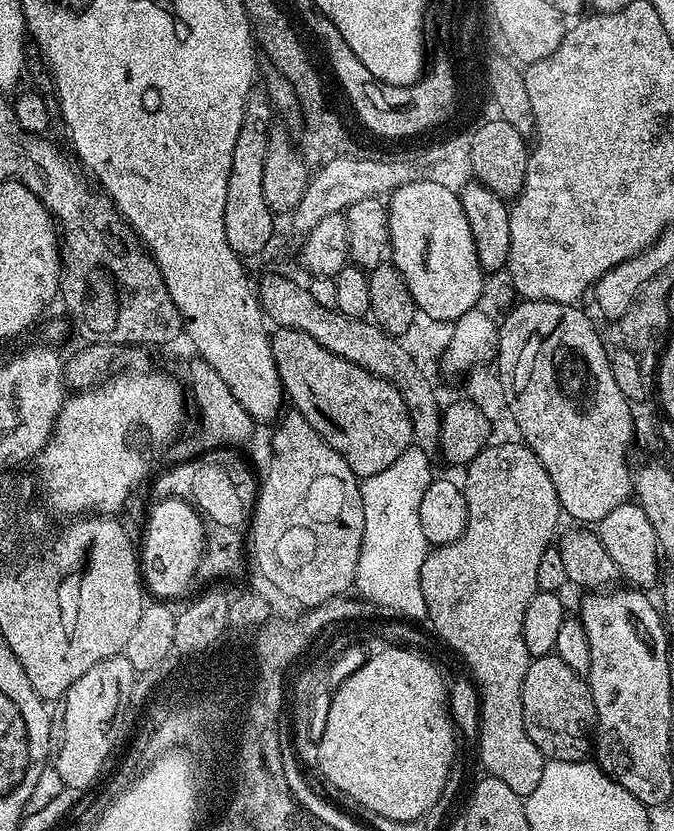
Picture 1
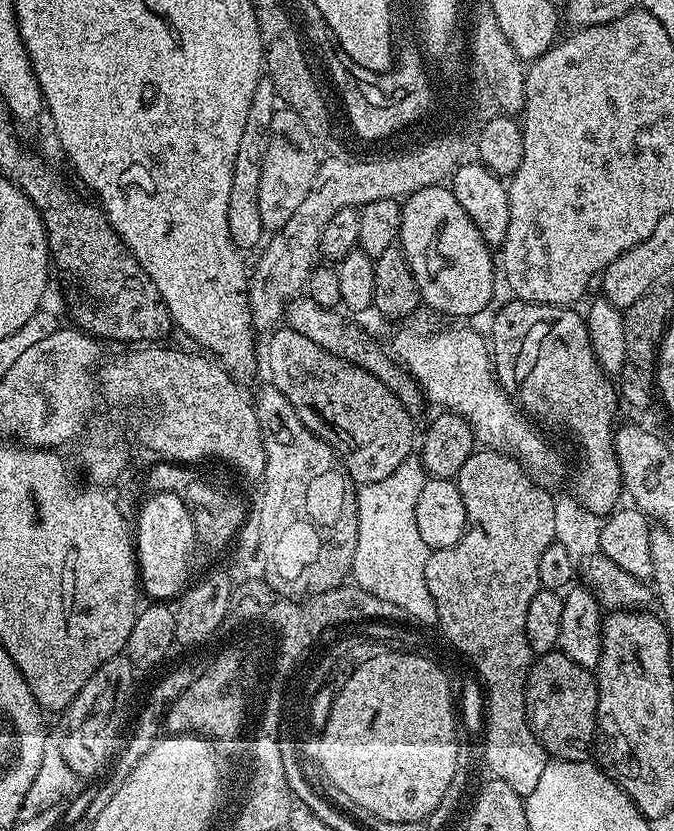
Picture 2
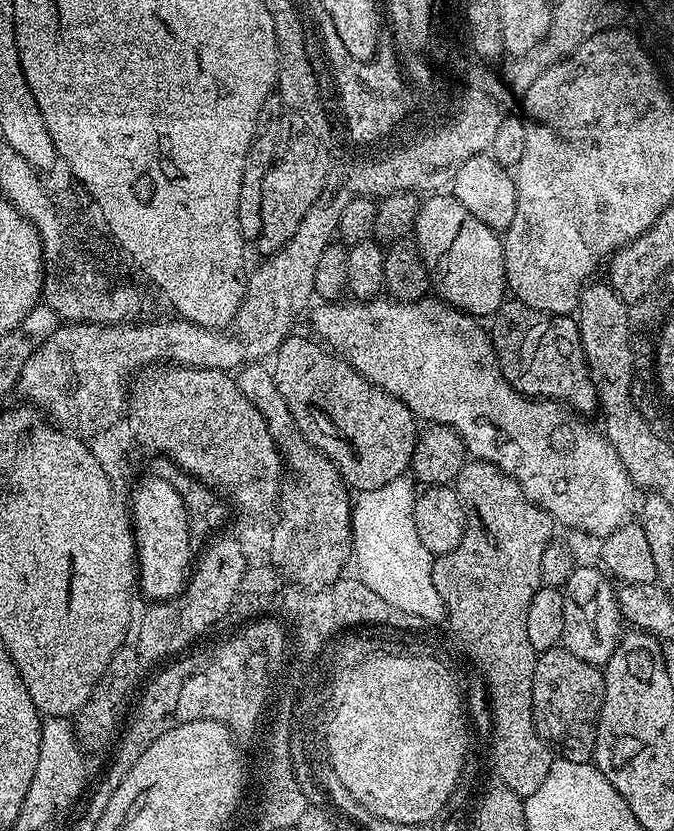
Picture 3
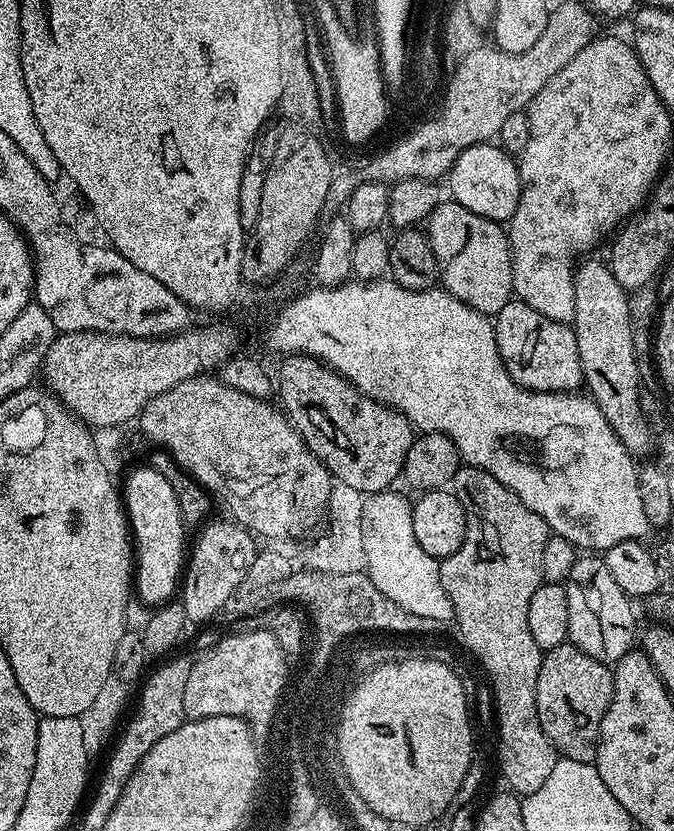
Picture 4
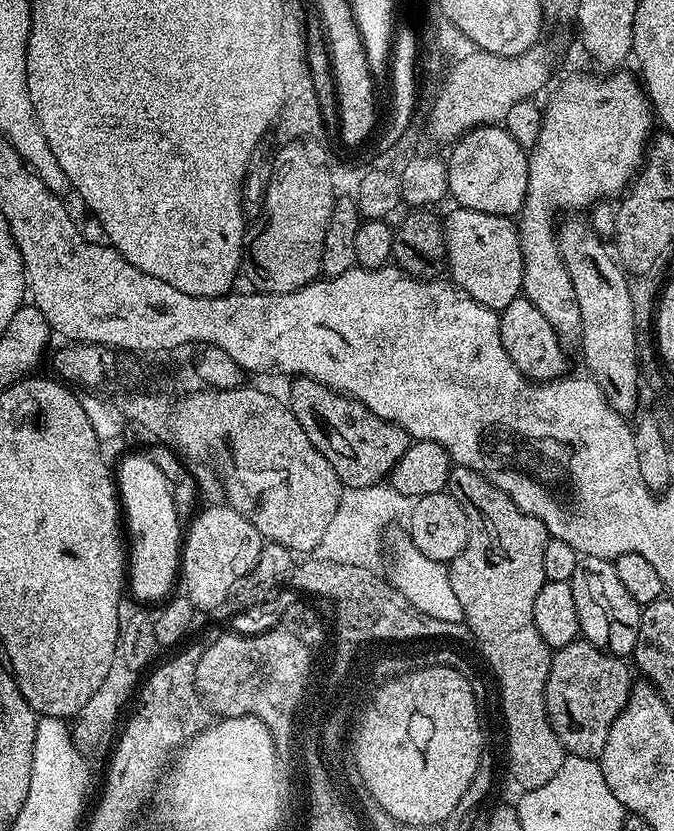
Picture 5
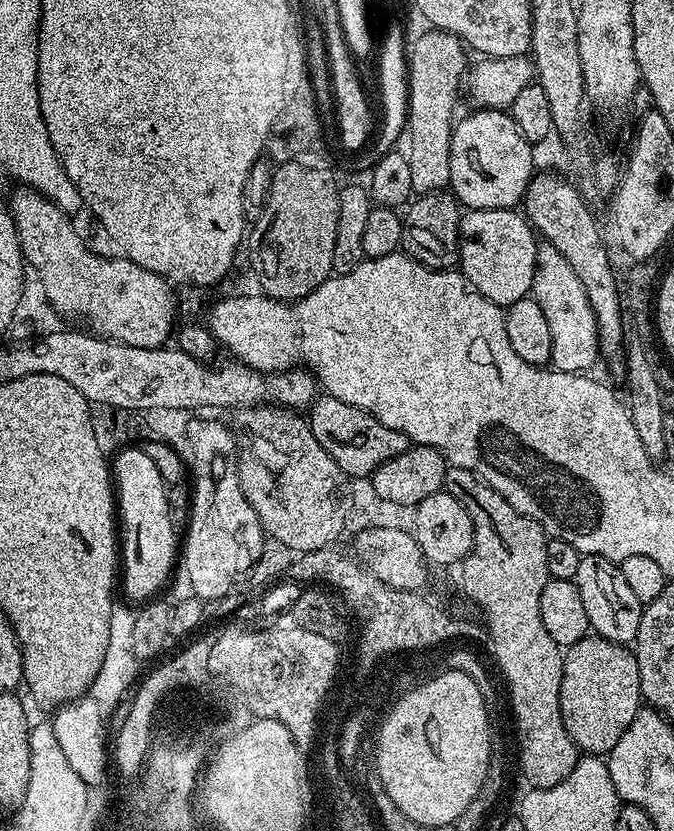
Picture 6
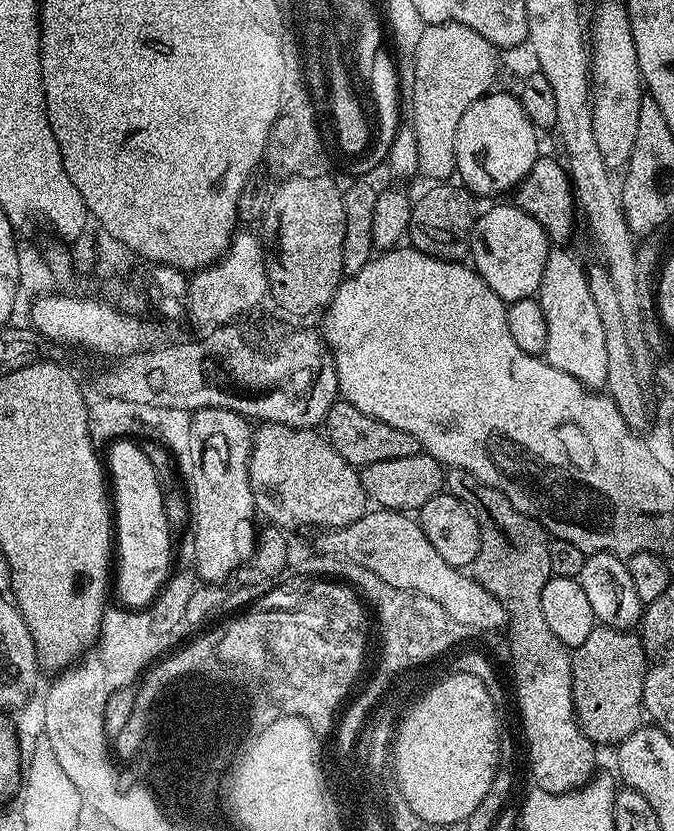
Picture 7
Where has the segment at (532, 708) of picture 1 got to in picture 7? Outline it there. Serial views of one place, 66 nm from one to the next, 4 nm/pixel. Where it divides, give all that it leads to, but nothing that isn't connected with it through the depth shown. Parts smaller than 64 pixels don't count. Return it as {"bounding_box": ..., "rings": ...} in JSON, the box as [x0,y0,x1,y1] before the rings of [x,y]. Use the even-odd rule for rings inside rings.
{"bounding_box":[571,626,648,746],"rings":[[[597,626],[571,657],[572,710],[576,723],[593,745],[619,746],[642,726],[646,716],[644,675],[648,672],[648,659],[644,657],[639,635],[632,630]]]}

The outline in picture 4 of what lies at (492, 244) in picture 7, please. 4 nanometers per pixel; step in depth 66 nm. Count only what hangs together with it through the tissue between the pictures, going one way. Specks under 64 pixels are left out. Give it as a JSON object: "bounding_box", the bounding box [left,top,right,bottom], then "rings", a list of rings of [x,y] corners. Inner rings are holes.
{"bounding_box":[426,202,513,318],"rings":[[[441,202],[426,221],[426,235],[438,262],[439,283],[444,291],[489,318],[513,299],[512,247],[508,245],[507,231],[497,221],[482,218],[461,204]]]}

